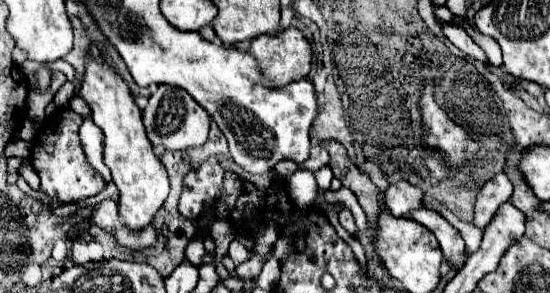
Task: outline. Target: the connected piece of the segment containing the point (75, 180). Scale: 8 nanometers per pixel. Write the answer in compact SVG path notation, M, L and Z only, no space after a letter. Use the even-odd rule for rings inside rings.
M61 108L57 110L57 114L51 114L43 122L39 136L31 148L31 164L41 178L41 190L49 196L59 198L61 202L83 200L99 194L105 188L101 174L87 162L87 156L79 140L79 126L81 116L71 108Z

